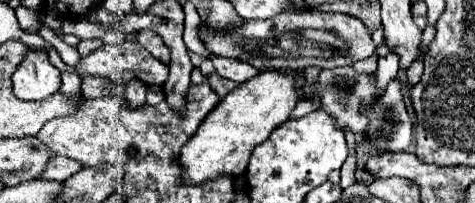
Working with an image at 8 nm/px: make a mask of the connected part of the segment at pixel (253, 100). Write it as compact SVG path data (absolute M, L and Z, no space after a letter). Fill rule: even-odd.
M261 71L245 85L239 85L213 107L209 117L205 117L205 121L199 125L197 133L181 147L181 181L185 181L185 185L201 185L217 177L241 175L247 169L253 149L263 143L277 125L287 121L295 105L295 81L291 75L281 71Z

